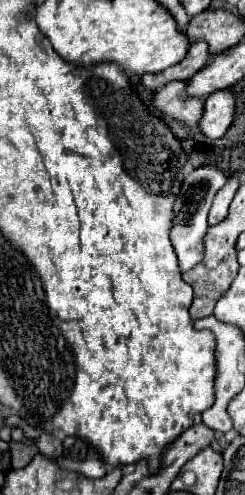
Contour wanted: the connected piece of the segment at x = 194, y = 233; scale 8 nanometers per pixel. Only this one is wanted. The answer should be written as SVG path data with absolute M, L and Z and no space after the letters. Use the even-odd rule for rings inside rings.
M201 166L197 170L193 170L181 186L181 194L175 202L175 220L173 220L173 230L171 230L173 248L179 258L181 272L191 270L203 258L203 236L207 232L207 214L211 208L211 200L215 198L215 192L225 184L225 180L227 180L227 174L221 172L219 168Z

